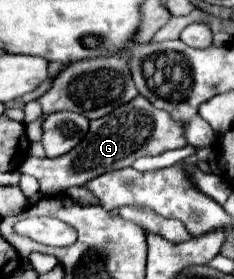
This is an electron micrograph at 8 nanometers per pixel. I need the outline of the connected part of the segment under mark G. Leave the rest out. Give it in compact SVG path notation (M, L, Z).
M136 96L130 104L124 104L124 108L116 108L112 114L90 122L88 136L84 136L84 140L72 152L58 158L30 156L18 170L22 174L34 176L42 186L42 194L52 196L66 192L72 186L84 186L106 172L126 168L140 156L158 156L166 150L182 146L186 146L186 140L182 136L180 124L176 124L168 112L154 108L144 96Z

